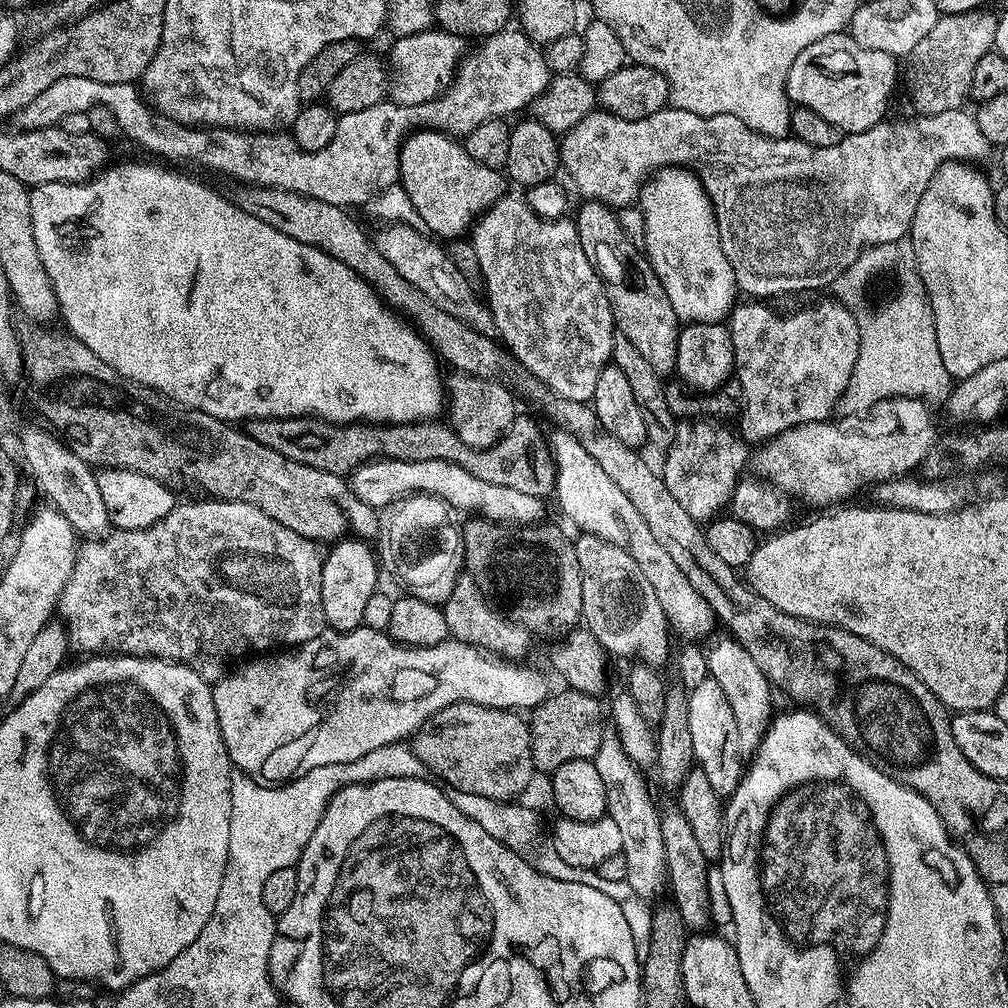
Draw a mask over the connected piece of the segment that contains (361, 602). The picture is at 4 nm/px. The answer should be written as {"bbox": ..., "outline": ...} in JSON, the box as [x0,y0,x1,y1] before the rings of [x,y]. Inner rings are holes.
{"bbox":[320,538,378,632],"outline":[[[341,538],[329,548],[332,549],[323,557],[324,565],[320,575],[324,623],[337,632],[349,632],[363,625],[366,602],[370,602],[370,598],[378,590],[378,556],[369,541],[359,538]]]}

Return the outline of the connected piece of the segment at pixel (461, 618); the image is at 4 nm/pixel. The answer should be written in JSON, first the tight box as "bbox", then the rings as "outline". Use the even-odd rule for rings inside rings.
{"bbox":[442,574,534,662],"outline":[[[461,574],[454,582],[454,590],[450,590],[450,598],[444,600],[442,607],[451,639],[472,644],[476,648],[481,648],[483,652],[494,652],[505,660],[520,662],[527,657],[524,655],[527,654],[532,640],[534,641],[533,633],[509,620],[504,613],[496,611],[484,597],[482,590],[478,590],[478,582],[474,582],[472,576]]]}

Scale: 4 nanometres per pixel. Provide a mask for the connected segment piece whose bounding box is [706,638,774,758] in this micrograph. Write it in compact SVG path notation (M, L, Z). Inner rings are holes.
M723 639L714 641L710 646L707 645L708 675L716 680L718 686L722 686L722 691L726 693L730 710L734 710L734 723L738 725L740 755L748 758L759 748L760 739L764 737L764 732L774 715L774 709L772 709L774 688L769 684L766 674L762 674L758 662L754 662L754 658L746 654L746 650L737 640Z

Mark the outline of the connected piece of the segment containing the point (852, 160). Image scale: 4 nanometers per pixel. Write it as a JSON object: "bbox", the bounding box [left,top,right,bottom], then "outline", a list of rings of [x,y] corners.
{"bbox":[705,108,990,298],"outline":[[[955,108],[942,110],[942,114],[916,114],[913,117],[913,120],[900,120],[897,124],[881,122],[865,132],[841,135],[840,141],[834,146],[811,147],[793,136],[764,136],[746,126],[740,118],[730,114],[708,116],[708,187],[705,190],[716,212],[716,221],[721,231],[727,235],[724,253],[730,262],[730,270],[734,270],[736,287],[743,295],[744,292],[748,295],[745,297],[768,298],[764,296],[780,296],[783,292],[808,292],[811,288],[835,285],[840,275],[848,271],[849,266],[861,256],[865,248],[873,248],[875,244],[894,244],[903,241],[903,236],[905,239],[911,233],[918,202],[922,202],[922,194],[926,194],[930,182],[944,164],[950,160],[980,162],[976,160],[987,158],[990,145],[982,136],[975,115],[971,111]]]}

